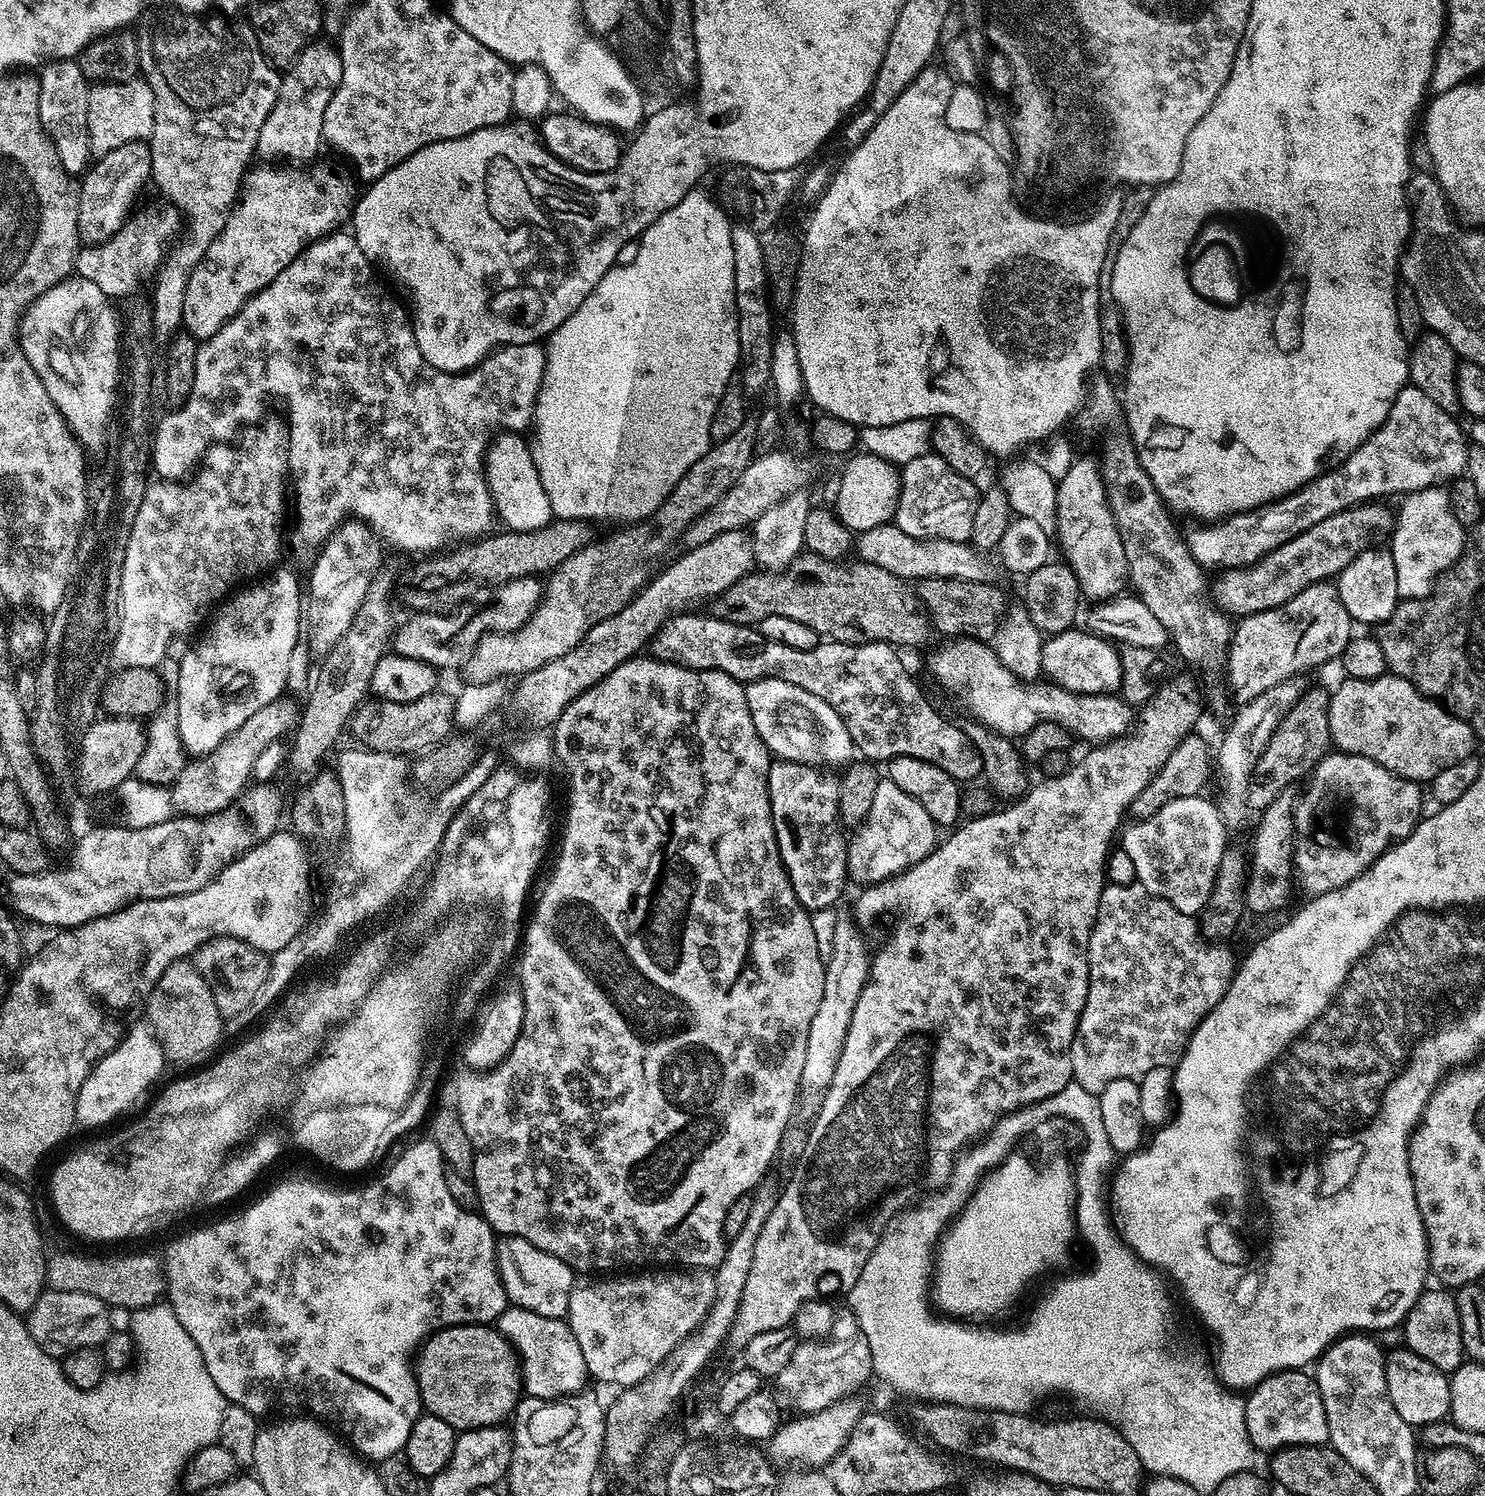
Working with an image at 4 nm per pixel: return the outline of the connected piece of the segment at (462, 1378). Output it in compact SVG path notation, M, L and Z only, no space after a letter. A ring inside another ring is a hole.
M455 1324L453 1328L433 1332L414 1356L416 1385L420 1391L423 1411L442 1418L457 1430L473 1429L477 1424L482 1428L490 1427L507 1421L522 1396L522 1377L517 1360L512 1346L495 1327L486 1324Z

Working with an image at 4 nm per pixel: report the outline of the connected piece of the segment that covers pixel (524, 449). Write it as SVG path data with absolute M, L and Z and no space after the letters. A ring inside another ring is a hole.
M501 432L488 447L486 457L486 475L488 488L492 491L492 505L495 515L509 532L529 532L542 530L542 526L551 524L554 517L550 510L550 498L542 490L542 478L534 466L532 448L524 441L523 435L514 432Z

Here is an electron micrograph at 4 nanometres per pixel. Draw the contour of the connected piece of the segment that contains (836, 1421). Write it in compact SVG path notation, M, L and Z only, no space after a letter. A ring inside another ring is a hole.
M859 1395L844 1396L838 1402L826 1406L826 1410L818 1410L807 1414L797 1415L797 1420L781 1423L772 1439L767 1441L767 1455L771 1463L801 1464L804 1470L820 1470L832 1463L832 1459L848 1447L848 1439L858 1426L858 1422L864 1417L865 1405L860 1405ZM821 1467L821 1468L820 1468Z

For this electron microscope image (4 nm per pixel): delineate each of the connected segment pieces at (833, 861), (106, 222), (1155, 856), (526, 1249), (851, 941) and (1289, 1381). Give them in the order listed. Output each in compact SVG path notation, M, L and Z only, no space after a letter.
M773 761L773 764L768 771L768 793L770 794L770 804L771 804L771 816L772 821L774 822L775 828L775 838L778 842L778 850L780 860L784 864L784 869L787 872L788 880L791 883L791 888L795 892L795 896L798 898L801 906L811 912L822 910L824 908L831 909L836 903L834 903L842 894L844 890L844 884L847 885L847 863L848 863L848 853L847 853L847 839L843 838L843 831L840 829L839 823L839 812L838 808L838 794L839 783L828 777L831 775L822 773L817 769L813 768L811 765L790 763L785 761Z
M143 141L120 146L99 157L89 167L79 183L78 230L80 240L85 245L108 241L125 225L128 210L144 182L146 184L151 177L151 171L152 160Z
M1191 796L1190 798L1178 798L1160 807L1155 814L1135 821L1134 825L1125 825L1120 834L1120 843L1130 860L1137 883L1155 897L1170 902L1176 910L1187 916L1199 915L1204 909L1209 896L1213 892L1214 882L1217 878L1218 866L1228 850L1226 839L1228 833L1220 818L1215 801L1206 796Z
M506 1236L496 1245L496 1267L500 1269L500 1281L504 1284L509 1301L515 1307L534 1310L534 1314L555 1320L567 1317L570 1294L574 1287L574 1273L566 1266L566 1262L554 1258L554 1254L546 1254L546 1250L538 1250L538 1246L526 1242L526 1238Z
M840 918L834 929L832 954L825 961L823 976L823 998L810 1024L807 1038L805 1065L800 1075L799 1105L804 1108L819 1109L820 1101L827 1092L833 1080L834 1070L837 1069L845 1046L846 1034L849 1032L850 1018L853 1017L854 1007L858 1002L858 995L862 992L868 980L870 954L858 934L859 927L853 919Z
M1307 1371L1275 1372L1268 1376L1247 1393L1244 1413L1250 1442L1261 1453L1275 1454L1281 1448L1303 1444L1328 1444L1326 1406L1322 1406L1322 1394Z

